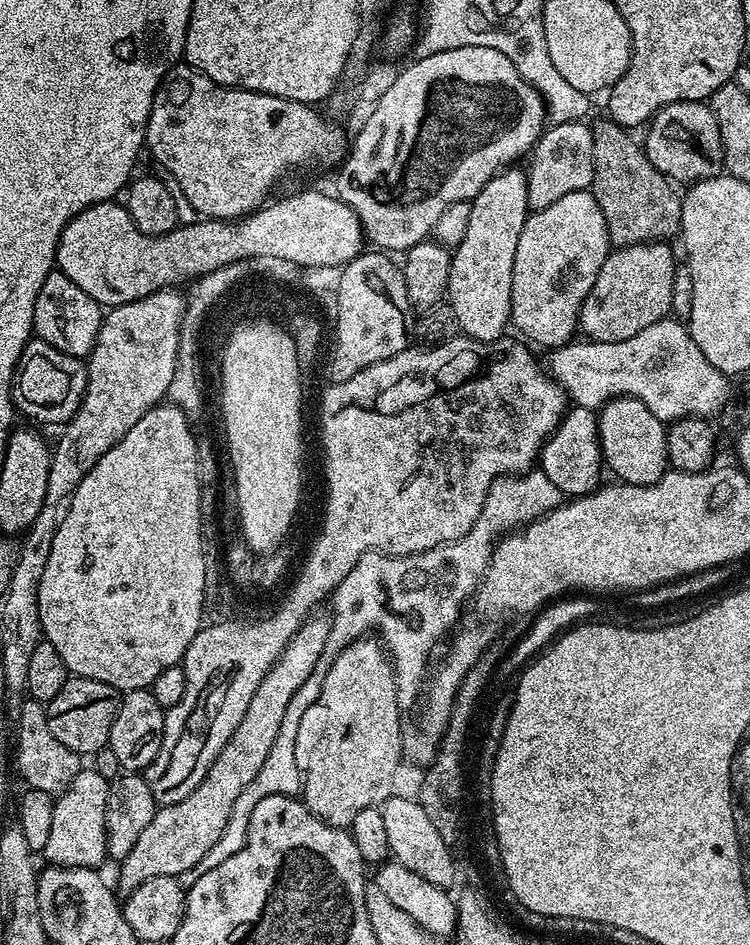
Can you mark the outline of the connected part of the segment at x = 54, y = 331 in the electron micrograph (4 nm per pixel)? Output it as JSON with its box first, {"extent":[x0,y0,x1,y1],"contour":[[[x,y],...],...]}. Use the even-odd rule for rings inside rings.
{"extent":[32,270,101,358],"contour":[[[59,270],[49,272],[34,302],[32,326],[39,339],[66,354],[84,358],[91,352],[100,336],[101,319],[101,305],[97,304],[94,298],[90,298],[86,290],[78,290],[78,286],[74,286],[74,282],[70,282],[70,278],[66,278],[66,274]]]}

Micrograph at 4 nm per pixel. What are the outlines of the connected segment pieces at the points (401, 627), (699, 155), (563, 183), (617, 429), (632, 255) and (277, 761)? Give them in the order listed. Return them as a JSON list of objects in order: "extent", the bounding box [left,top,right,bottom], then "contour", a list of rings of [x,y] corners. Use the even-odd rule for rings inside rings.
[{"extent":[330,470,562,685],"contour":[[[533,470],[519,476],[499,476],[486,494],[478,522],[462,538],[413,556],[385,556],[382,552],[360,556],[354,570],[342,578],[330,597],[331,647],[342,649],[367,637],[371,628],[377,628],[379,639],[392,657],[397,681],[401,685],[418,683],[428,668],[428,651],[455,626],[464,603],[473,599],[497,540],[509,530],[519,529],[554,511],[560,503],[562,494],[558,486],[544,472]]]},{"extent":[642,100,724,186],"contour":[[[683,100],[661,108],[647,125],[648,137],[642,147],[649,162],[669,181],[681,180],[684,186],[713,175],[712,164],[724,159],[724,139],[711,107],[699,100]]]},{"extent":[526,120,594,212],"contour":[[[565,120],[545,127],[540,141],[531,153],[532,165],[527,165],[526,198],[532,212],[546,210],[546,206],[566,198],[571,192],[591,189],[594,178],[594,138],[591,127],[578,120]]]},{"extent":[598,396,669,486],"contour":[[[620,396],[617,400],[610,400],[598,412],[598,428],[600,430],[600,451],[604,454],[604,464],[613,472],[617,481],[638,486],[650,486],[663,478],[669,471],[668,462],[668,433],[665,421],[654,418],[650,410],[638,398]]]},{"extent":[578,242,678,342],"contour":[[[657,242],[609,251],[590,294],[586,294],[582,302],[578,328],[587,339],[622,342],[626,338],[634,338],[638,330],[654,326],[654,322],[671,313],[678,261],[668,247],[667,243]]]},{"extent":[182,678,320,886],"contour":[[[316,678],[306,681],[296,691],[286,710],[286,718],[282,718],[282,730],[278,730],[278,738],[274,738],[274,746],[270,746],[270,754],[266,754],[266,762],[262,762],[262,770],[258,770],[258,778],[254,778],[254,782],[250,782],[250,786],[246,786],[246,790],[242,790],[242,794],[238,794],[238,802],[234,802],[234,810],[230,814],[230,822],[226,822],[226,830],[222,830],[222,838],[218,838],[218,842],[214,842],[214,846],[210,846],[210,850],[206,850],[206,858],[202,858],[202,862],[198,862],[195,870],[184,873],[182,880],[185,885],[191,886],[194,882],[198,882],[198,878],[202,874],[206,874],[206,870],[214,870],[214,866],[226,862],[226,858],[230,858],[230,854],[238,854],[238,850],[242,850],[248,837],[250,814],[254,810],[254,806],[258,806],[258,802],[262,802],[262,798],[270,798],[274,794],[295,797],[301,791],[302,781],[294,754],[298,722],[302,718],[302,714],[306,714],[309,706],[316,701],[319,693],[320,680]]]}]

